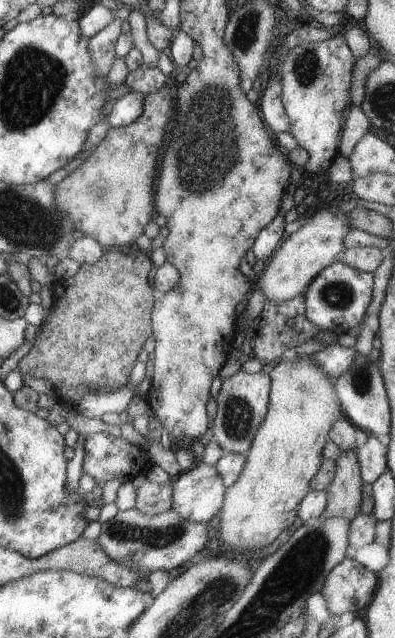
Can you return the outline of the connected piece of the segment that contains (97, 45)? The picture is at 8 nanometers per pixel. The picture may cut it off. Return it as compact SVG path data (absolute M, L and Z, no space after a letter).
M115 17L115 20L112 20L102 31L88 39L88 49L100 75L107 76L111 70L123 21Z

